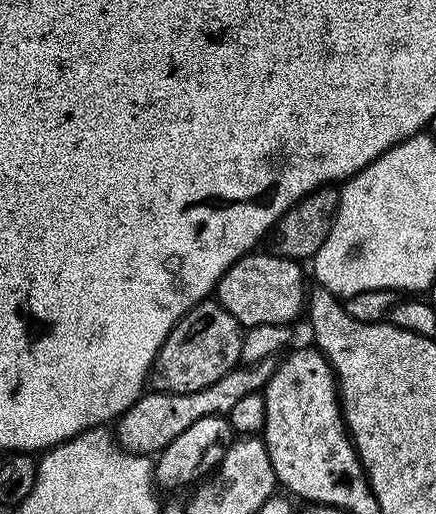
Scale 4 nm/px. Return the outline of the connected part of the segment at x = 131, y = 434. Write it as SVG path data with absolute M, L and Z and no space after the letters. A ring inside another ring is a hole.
M270 358L257 361L254 365L234 367L232 371L225 373L225 377L221 377L221 381L213 381L213 385L197 393L165 393L152 390L151 395L140 394L134 405L119 416L114 424L113 434L124 451L133 451L136 455L154 456L164 451L174 439L181 437L181 433L185 433L185 429L189 429L193 421L201 421L201 417L214 415L230 416L233 405L237 405L241 397L262 392L273 377L276 366L276 360Z

